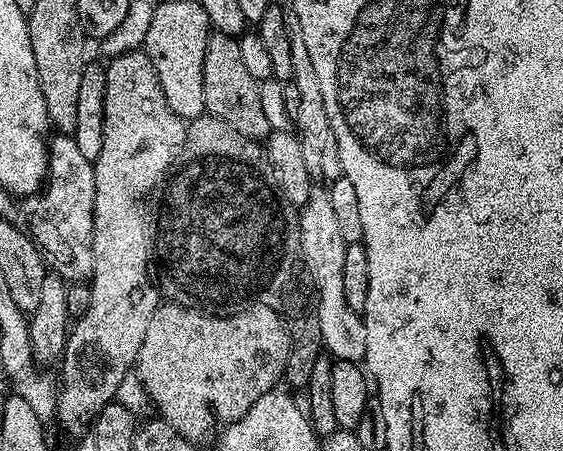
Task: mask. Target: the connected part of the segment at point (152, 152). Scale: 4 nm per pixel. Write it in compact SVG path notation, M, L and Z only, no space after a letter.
M142 51L123 53L111 58L106 65L106 107L104 108L104 138L102 139L102 151L94 163L96 170L96 182L94 183L94 235L92 236L92 275L90 284L92 294L90 295L90 307L86 315L75 318L74 324L68 331L68 342L64 348L62 366L64 374L58 377L58 396L56 398L55 420L68 433L89 432L90 426L97 413L102 407L113 404L116 400L116 392L122 379L126 374L133 372L136 356L140 354L142 343L146 339L146 331L150 327L150 319L154 319L154 311L162 304L162 294L154 284L154 277L148 274L148 264L154 261L154 217L148 214L148 196L169 176L174 162L177 160L178 151L184 147L184 130L186 128L185 118L174 115L170 111L170 103L166 103L166 95L162 95L162 83L158 83L158 75L154 71L154 63Z

